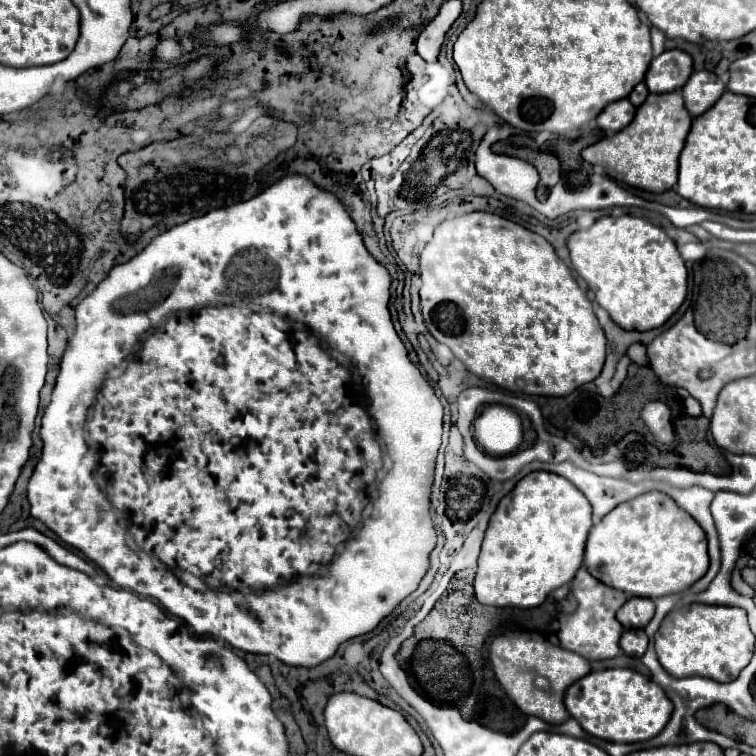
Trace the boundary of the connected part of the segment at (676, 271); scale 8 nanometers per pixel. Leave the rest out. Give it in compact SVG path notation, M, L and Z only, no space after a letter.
M604 216L596 220L594 226L590 226L588 230L574 232L568 238L568 250L574 270L586 280L588 288L596 296L596 302L604 310L608 310L610 318L624 330L644 332L644 330L660 328L682 306L686 298L686 288L688 288L686 266L676 244L666 236L666 232L660 226L654 226L644 218Z

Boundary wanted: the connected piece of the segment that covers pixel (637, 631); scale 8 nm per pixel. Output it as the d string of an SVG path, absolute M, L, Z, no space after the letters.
M630 628L622 634L620 648L634 658L642 658L644 650L648 648L648 636L644 634L642 628Z

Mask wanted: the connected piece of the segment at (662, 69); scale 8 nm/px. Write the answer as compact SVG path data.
M666 50L656 56L646 74L646 86L650 92L672 92L682 88L692 74L692 58L682 50Z

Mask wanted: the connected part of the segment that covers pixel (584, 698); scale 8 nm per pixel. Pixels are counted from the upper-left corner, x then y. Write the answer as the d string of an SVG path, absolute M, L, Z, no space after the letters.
M610 668L586 674L566 690L564 704L570 716L588 734L624 744L654 738L668 724L674 710L664 690L652 678L630 668Z

